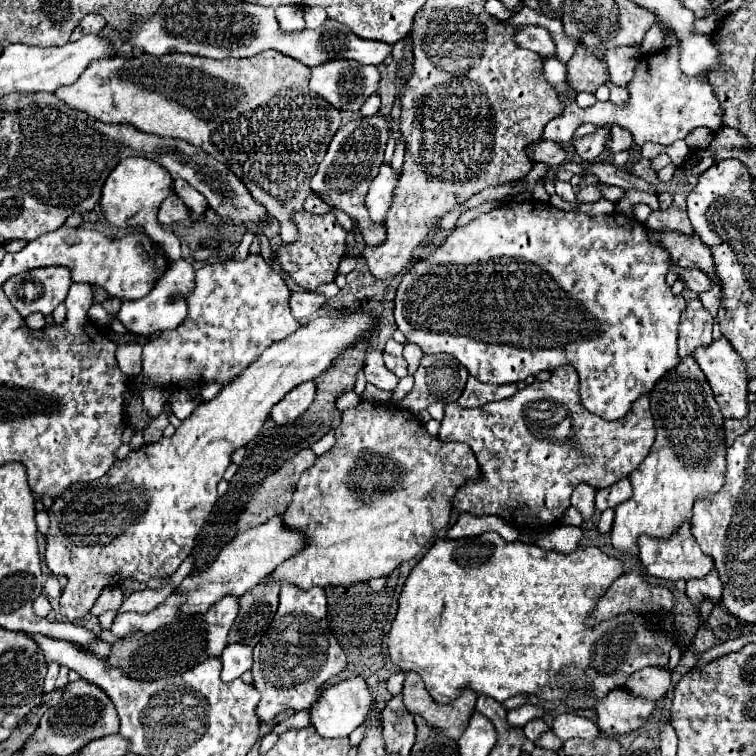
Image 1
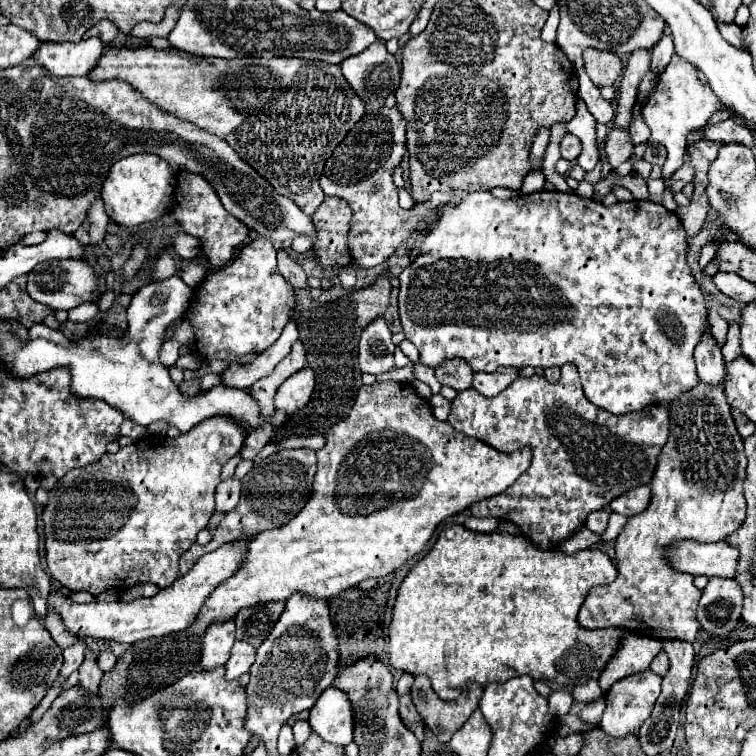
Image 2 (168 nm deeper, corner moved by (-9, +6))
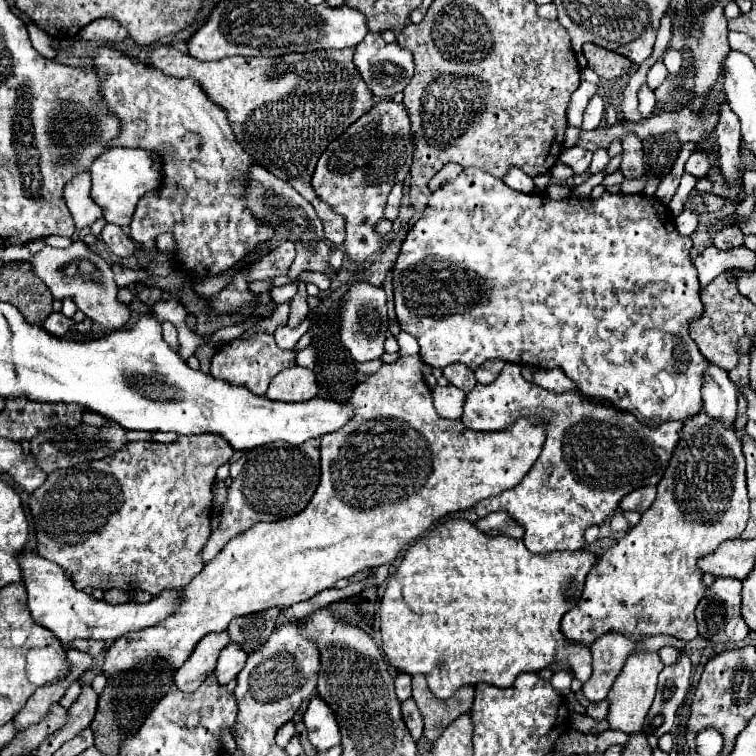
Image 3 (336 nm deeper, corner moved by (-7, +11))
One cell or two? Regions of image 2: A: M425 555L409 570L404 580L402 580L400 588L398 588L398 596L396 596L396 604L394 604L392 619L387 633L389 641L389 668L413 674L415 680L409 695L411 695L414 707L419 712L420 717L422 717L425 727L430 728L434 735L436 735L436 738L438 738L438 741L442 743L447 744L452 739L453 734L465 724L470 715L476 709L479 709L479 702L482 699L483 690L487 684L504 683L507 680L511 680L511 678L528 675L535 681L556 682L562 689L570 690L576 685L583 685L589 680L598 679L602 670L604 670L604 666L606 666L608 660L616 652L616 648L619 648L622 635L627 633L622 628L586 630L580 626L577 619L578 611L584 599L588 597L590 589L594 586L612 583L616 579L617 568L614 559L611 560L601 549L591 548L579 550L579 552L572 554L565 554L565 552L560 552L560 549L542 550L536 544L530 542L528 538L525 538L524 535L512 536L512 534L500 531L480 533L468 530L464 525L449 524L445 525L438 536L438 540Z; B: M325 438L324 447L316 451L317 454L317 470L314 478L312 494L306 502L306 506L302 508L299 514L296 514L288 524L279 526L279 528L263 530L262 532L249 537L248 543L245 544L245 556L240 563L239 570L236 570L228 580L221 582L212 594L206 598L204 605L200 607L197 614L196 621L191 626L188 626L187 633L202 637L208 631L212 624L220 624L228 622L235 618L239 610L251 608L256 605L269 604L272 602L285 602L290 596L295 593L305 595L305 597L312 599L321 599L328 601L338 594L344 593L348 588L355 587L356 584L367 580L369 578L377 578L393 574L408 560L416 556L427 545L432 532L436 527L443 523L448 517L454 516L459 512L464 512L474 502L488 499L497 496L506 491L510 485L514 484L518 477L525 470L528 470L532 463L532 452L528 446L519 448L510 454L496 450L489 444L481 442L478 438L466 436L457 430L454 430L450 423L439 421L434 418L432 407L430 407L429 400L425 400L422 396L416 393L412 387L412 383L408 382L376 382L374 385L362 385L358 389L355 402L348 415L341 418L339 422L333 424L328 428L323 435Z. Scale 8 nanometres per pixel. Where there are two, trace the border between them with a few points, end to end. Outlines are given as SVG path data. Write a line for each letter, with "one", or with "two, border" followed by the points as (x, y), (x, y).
A: two, border (414, 676), (424, 674), (433, 691), (445, 700), (453, 699), (469, 682), (484, 686)
B: one

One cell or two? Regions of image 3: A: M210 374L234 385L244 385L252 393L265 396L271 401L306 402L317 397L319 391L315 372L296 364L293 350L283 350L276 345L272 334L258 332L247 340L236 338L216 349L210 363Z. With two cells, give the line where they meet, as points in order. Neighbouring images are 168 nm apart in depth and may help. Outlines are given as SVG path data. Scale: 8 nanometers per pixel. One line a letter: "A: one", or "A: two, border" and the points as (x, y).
A: two, border (295, 364), (288, 365), (282, 369), (270, 381), (265, 390), (265, 395)

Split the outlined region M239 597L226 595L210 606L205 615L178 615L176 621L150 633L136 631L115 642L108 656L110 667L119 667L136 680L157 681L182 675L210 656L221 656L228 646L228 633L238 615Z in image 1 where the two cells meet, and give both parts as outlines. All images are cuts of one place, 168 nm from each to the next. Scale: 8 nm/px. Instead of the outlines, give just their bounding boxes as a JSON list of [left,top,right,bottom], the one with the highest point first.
[[205,595,239,656],[108,615,208,681]]

